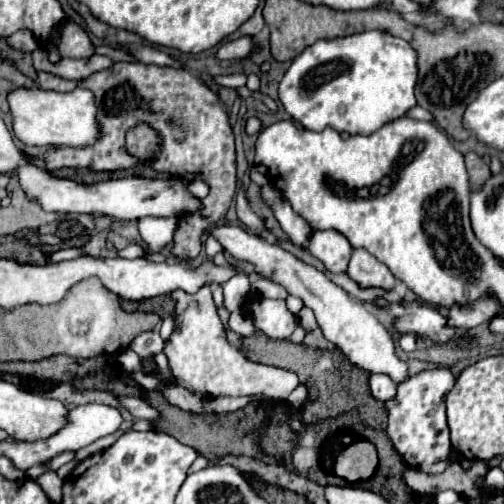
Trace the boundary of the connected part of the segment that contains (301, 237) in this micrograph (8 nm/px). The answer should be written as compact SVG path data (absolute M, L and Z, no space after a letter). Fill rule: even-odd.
M272 184L262 186L262 198L270 204L270 208L274 210L282 230L286 232L286 236L290 238L290 242L294 246L304 248L308 244L308 236L312 234L312 228L308 226L308 222L304 218L300 218L292 206L288 204L288 200L284 200L284 196L280 196L280 190Z

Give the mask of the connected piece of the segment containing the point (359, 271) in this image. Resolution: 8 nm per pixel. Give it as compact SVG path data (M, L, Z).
M358 248L352 252L350 264L346 274L360 286L360 288L382 288L382 290L394 290L396 278L390 272L388 266L378 262L372 254Z

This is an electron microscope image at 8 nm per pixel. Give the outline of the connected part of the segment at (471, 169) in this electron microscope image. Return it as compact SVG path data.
M474 152L466 154L466 168L468 168L468 174L470 174L472 188L480 188L482 182L490 176L488 164L478 154L474 154Z

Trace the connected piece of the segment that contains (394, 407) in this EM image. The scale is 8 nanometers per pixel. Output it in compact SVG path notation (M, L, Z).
M432 368L422 370L418 374L408 376L404 384L398 384L396 400L386 402L388 410L388 438L392 440L394 448L400 452L404 462L416 462L414 468L436 474L444 472L448 466L452 466L452 444L450 444L450 432L446 422L446 396L452 390L456 378L448 368Z

